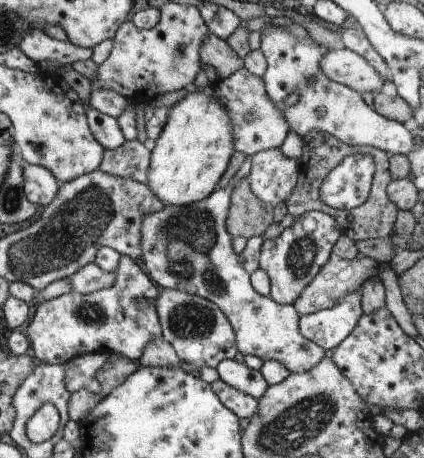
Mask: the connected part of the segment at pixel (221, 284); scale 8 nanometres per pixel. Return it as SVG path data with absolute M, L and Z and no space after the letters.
M247 155L243 166L229 181L227 187L217 189L209 198L184 207L167 207L155 211L153 215L145 216L142 221L142 257L140 264L147 271L147 275L160 289L170 288L194 294L213 304L216 304L227 317L236 336L236 347L243 356L253 355L261 362L270 360L281 363L291 374L299 374L315 367L324 360L325 350L315 342L308 341L301 334L301 315L292 304L277 304L270 296L261 296L255 292L249 283L249 273L239 263L239 257L231 249L231 239L225 231L225 217L227 209L231 208L231 198L236 186L248 178L251 172L251 157Z

